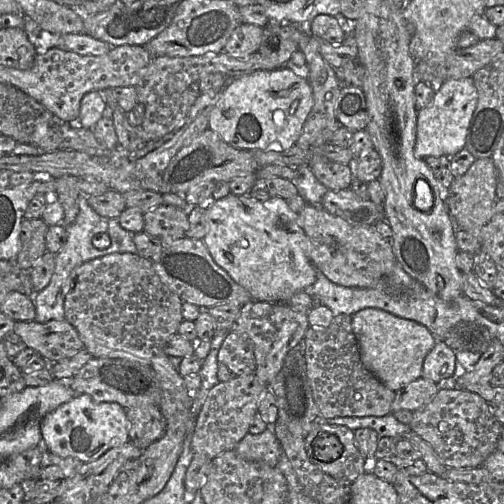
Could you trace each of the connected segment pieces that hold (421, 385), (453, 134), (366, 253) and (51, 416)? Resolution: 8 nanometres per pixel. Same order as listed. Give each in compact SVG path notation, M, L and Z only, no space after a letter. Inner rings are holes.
M420 377L395 392L391 414L400 410L416 411L427 404L438 392L435 382Z
M472 77L445 81L435 92L432 102L417 111L416 140L414 156L418 159L427 157L452 157L466 144L470 120L477 105L478 94Z
M306 204L298 213L298 224L307 237L312 263L335 284L355 288L374 287L397 263L391 242L384 239L374 225L353 226L324 208L311 204Z
M75 394L68 402L47 414L41 422L43 445L49 452L92 462L108 450L130 441L126 410L115 402L97 402L86 394Z

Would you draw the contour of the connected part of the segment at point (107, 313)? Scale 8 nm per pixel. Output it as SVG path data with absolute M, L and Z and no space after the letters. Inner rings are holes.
M113 253L83 263L71 273L71 290L65 297L64 312L67 320L78 332L86 349L94 358L121 358L148 366L154 373L160 389L158 407L166 419L182 410L190 410L193 395L186 388L183 376L171 364L164 351L171 336L178 333L184 320L183 301L162 283L151 260L137 253Z

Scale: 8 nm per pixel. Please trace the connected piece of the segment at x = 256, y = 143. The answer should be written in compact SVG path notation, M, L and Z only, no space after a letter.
M286 67L274 70L257 70L251 74L229 80L210 113L208 128L237 149L283 151L296 144L313 104L312 87L308 79L299 77Z

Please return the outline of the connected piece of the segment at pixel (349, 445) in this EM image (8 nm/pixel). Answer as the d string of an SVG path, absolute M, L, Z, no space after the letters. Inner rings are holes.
M321 420L305 437L305 450L309 460L325 474L339 481L353 483L361 474L369 471L369 463L355 443L354 431L345 427L327 424ZM324 435L334 435L342 444L342 453L332 462L322 462L314 456L314 440Z

